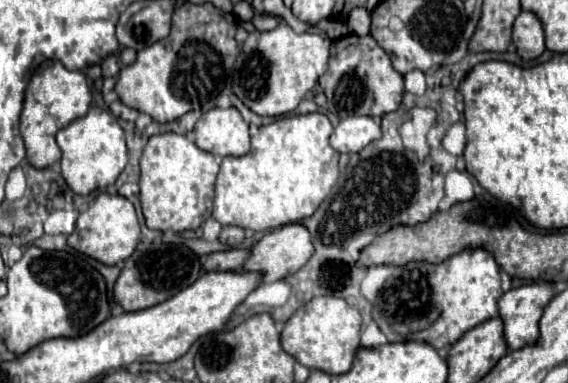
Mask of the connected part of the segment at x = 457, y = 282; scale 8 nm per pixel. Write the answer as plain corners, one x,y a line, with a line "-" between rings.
468,249
458,255
448,257
446,261
438,265
426,263
426,261
412,261
402,267
394,267
394,273
386,279
384,287
380,289
374,301
372,319
378,323
380,331
392,343
398,343
402,339
424,341
440,351
440,349
448,349
450,345
454,345
466,331
470,331
478,323
496,317
498,315
496,301
500,295
502,295
500,269
494,257
484,249

